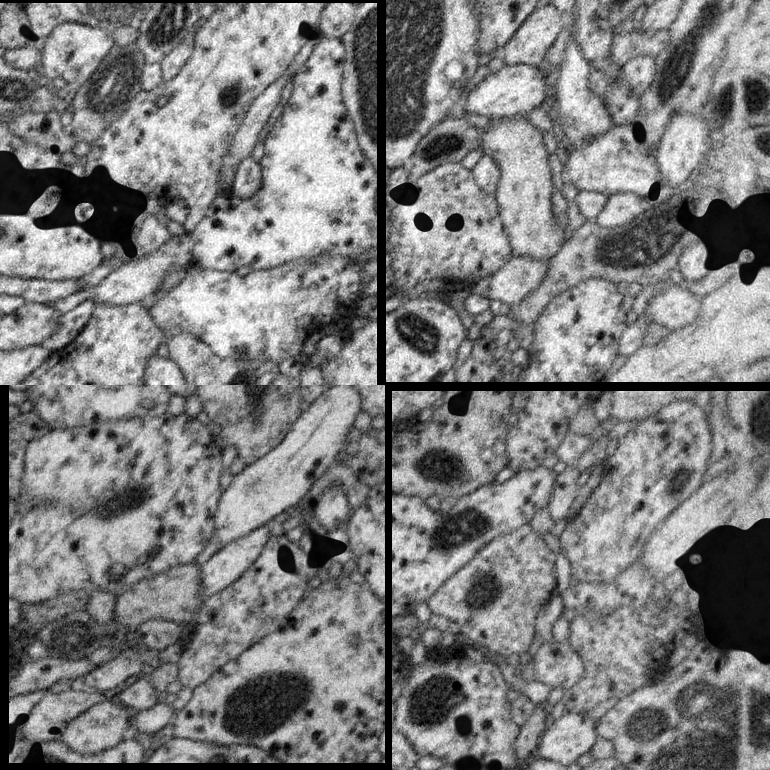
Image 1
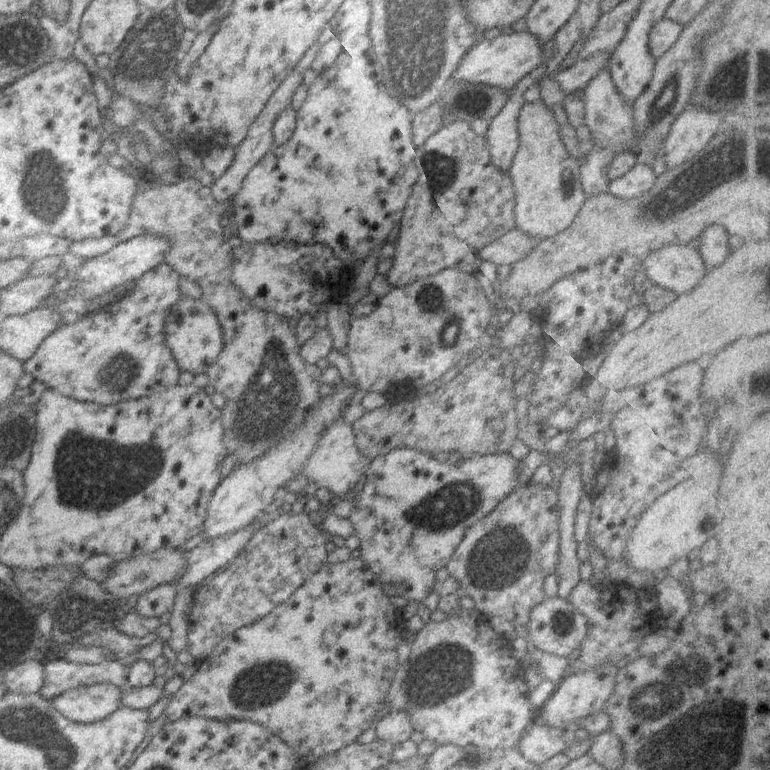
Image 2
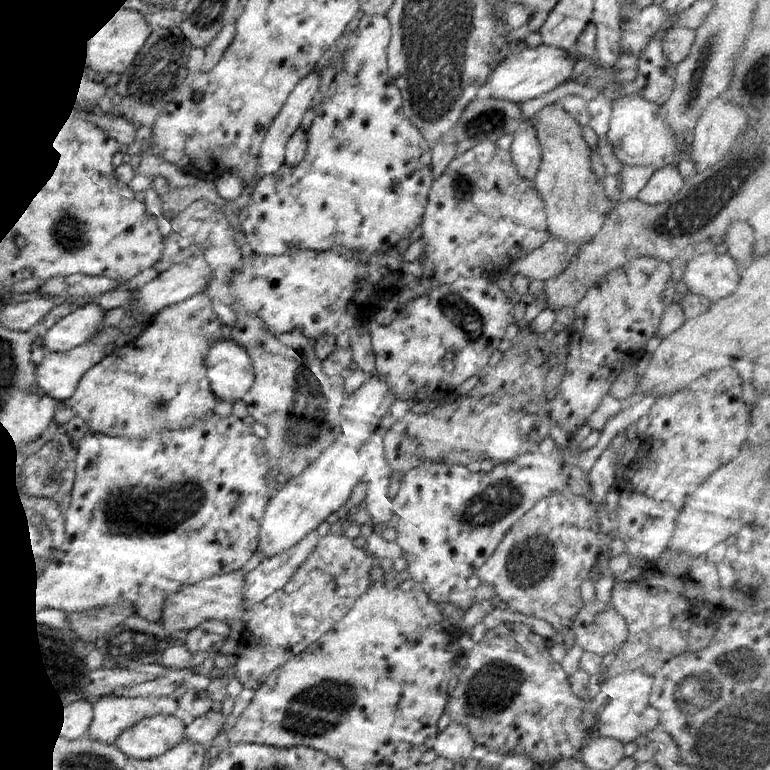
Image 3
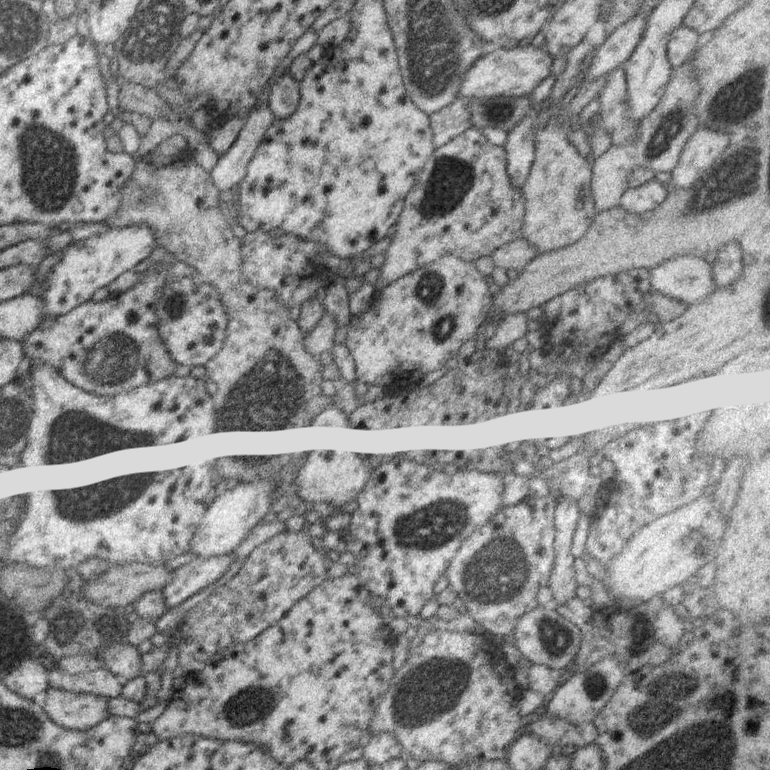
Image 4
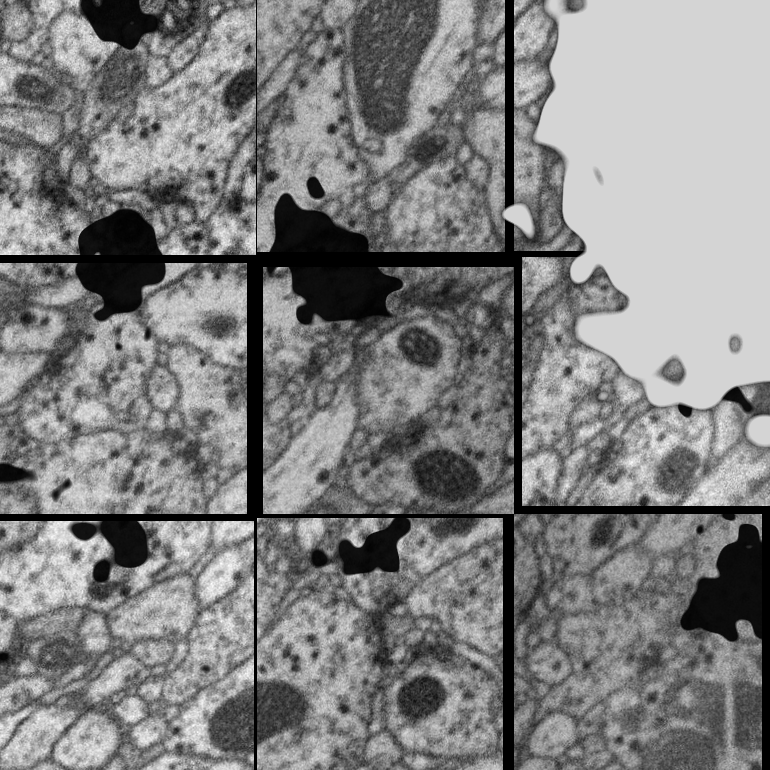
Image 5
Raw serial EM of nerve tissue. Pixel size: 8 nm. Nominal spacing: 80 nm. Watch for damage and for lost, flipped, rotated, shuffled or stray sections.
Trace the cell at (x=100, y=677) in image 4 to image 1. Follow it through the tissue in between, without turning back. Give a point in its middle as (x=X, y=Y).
(x=50, y=718)

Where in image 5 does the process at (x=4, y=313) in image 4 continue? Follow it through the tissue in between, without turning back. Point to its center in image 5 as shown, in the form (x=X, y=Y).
(x=2, y=378)

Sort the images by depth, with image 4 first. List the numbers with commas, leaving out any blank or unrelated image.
4, 2, 3, 1, 5

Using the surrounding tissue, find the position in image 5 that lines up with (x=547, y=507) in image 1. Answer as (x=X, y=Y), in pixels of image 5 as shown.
(x=549, y=495)

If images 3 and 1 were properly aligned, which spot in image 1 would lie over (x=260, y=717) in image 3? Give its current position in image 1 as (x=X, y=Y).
(x=202, y=713)

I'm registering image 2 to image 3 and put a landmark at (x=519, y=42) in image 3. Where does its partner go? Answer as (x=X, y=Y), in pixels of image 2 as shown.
(x=500, y=27)

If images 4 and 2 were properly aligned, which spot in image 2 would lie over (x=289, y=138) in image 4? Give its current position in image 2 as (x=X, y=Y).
(x=287, y=155)

